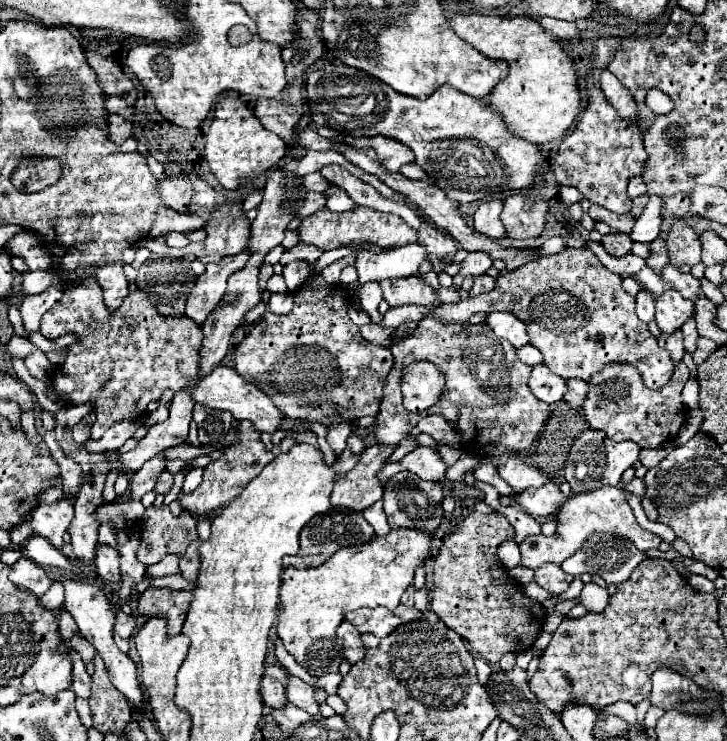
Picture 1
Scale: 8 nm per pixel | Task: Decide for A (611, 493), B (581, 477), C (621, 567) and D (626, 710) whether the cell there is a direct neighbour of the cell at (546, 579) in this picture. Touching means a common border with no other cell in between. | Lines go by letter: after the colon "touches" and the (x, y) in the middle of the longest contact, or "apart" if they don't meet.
A: touches (547, 563)
B: apart
C: touches (565, 571)
D: apart

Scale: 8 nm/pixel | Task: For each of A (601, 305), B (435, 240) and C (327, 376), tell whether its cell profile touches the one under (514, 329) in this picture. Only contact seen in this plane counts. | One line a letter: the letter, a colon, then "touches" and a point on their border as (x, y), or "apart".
A: touches (517, 318)
B: apart
C: apart

